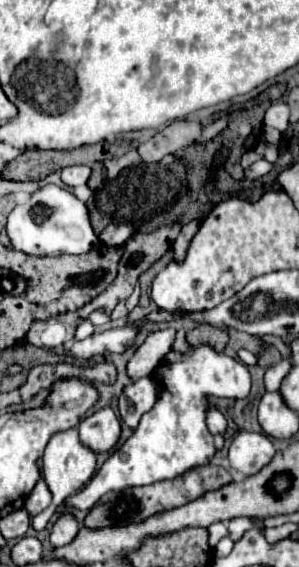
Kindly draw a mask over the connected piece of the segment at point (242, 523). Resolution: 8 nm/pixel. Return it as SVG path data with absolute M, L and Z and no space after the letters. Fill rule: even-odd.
M242 516L242 518L234 518L232 524L234 524L234 526L228 526L228 530L230 530L230 538L232 538L232 540L238 540L238 538L240 538L246 530L250 530L250 528L264 528L262 520L246 518L246 516Z

